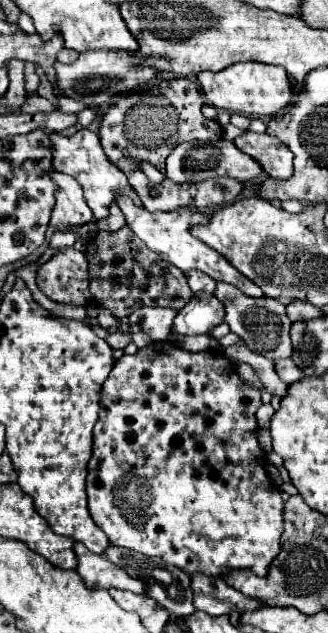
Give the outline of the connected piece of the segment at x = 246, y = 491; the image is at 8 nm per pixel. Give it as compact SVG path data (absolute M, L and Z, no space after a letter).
M160 341L160 343L146 345L136 355L120 357L112 373L104 381L102 395L104 397L102 397L100 417L94 425L94 453L88 463L88 507L90 507L90 515L94 523L108 535L110 543L116 547L132 549L148 557L160 557L162 561L182 569L184 573L202 573L208 577L222 577L234 569L252 569L258 577L266 577L270 563L280 553L284 501L282 501L280 487L268 477L268 471L264 467L266 465L264 451L260 449L258 439L256 439L256 433L258 433L256 409L262 405L260 389L240 379L236 365L218 351L208 349L202 353L190 353L186 349L180 349L172 341Z

